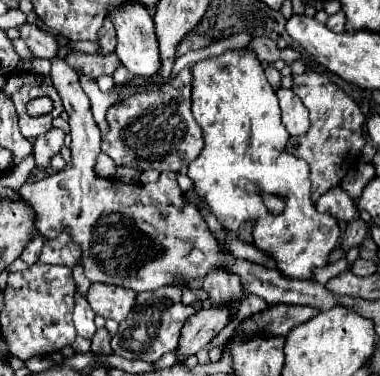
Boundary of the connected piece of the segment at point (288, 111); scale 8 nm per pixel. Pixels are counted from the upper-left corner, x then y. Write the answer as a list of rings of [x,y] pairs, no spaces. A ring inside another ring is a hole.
[[[277,90],[277,98],[279,98],[279,106],[281,106],[281,122],[287,128],[287,132],[291,136],[301,136],[309,130],[311,120],[309,120],[309,112],[303,106],[303,102],[293,94],[293,90]]]

